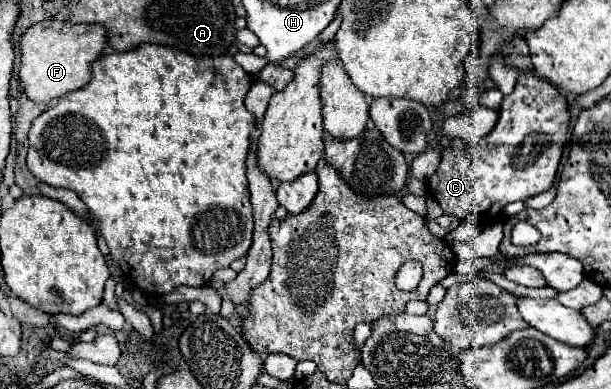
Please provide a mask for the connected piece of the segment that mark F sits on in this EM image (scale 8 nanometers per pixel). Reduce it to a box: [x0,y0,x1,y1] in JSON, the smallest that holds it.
[19,19,109,105]

